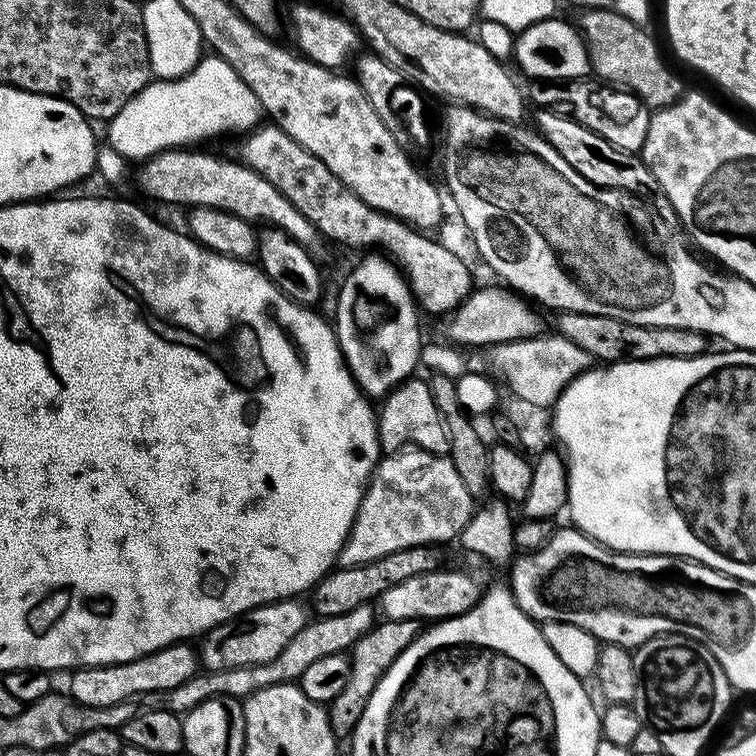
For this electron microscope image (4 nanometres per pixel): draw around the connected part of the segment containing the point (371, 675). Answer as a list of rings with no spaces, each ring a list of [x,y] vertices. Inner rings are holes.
[[[381,619],[367,634],[358,638],[358,642],[350,649],[350,678],[346,678],[346,686],[338,693],[331,704],[327,705],[328,721],[337,741],[344,742],[351,737],[352,731],[358,726],[358,718],[366,711],[366,702],[370,702],[370,694],[378,686],[378,682],[394,666],[394,658],[415,642],[422,631],[421,621]]]

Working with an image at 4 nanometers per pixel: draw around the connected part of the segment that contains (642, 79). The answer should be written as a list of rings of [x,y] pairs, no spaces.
[[[586,8],[579,14],[578,29],[587,44],[591,71],[603,83],[634,93],[650,110],[665,108],[680,99],[680,80],[660,57],[660,48],[652,41],[647,27],[630,22],[630,18],[609,8]]]

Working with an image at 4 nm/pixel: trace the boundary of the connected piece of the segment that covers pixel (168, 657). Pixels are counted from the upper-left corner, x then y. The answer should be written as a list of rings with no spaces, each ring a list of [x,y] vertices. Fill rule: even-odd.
[[[181,642],[130,662],[81,666],[69,675],[72,677],[68,680],[66,692],[82,702],[82,706],[118,706],[118,702],[126,702],[126,698],[134,698],[134,694],[150,694],[150,690],[170,690],[173,686],[182,686],[182,682],[197,675],[197,672],[197,649],[191,643]]]

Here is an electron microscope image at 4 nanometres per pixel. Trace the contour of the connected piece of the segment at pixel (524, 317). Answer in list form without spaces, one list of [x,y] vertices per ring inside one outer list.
[[[477,287],[452,312],[447,314],[443,321],[445,322],[444,332],[449,336],[445,337],[453,345],[469,344],[472,350],[484,350],[494,344],[534,338],[545,331],[543,318],[535,312],[537,309],[525,297],[505,287],[499,287]]]

